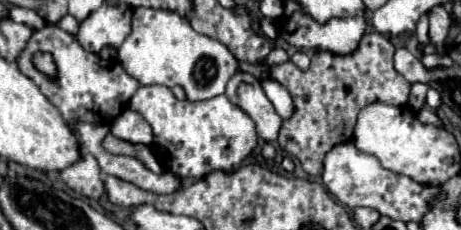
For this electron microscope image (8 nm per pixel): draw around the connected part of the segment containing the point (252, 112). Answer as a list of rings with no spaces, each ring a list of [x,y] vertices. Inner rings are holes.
[[[239,71],[227,83],[225,95],[231,103],[235,103],[239,109],[243,109],[253,119],[257,127],[257,135],[261,139],[265,141],[277,139],[277,133],[281,129],[281,117],[277,115],[275,107],[263,93],[259,79],[255,79],[249,73]]]

